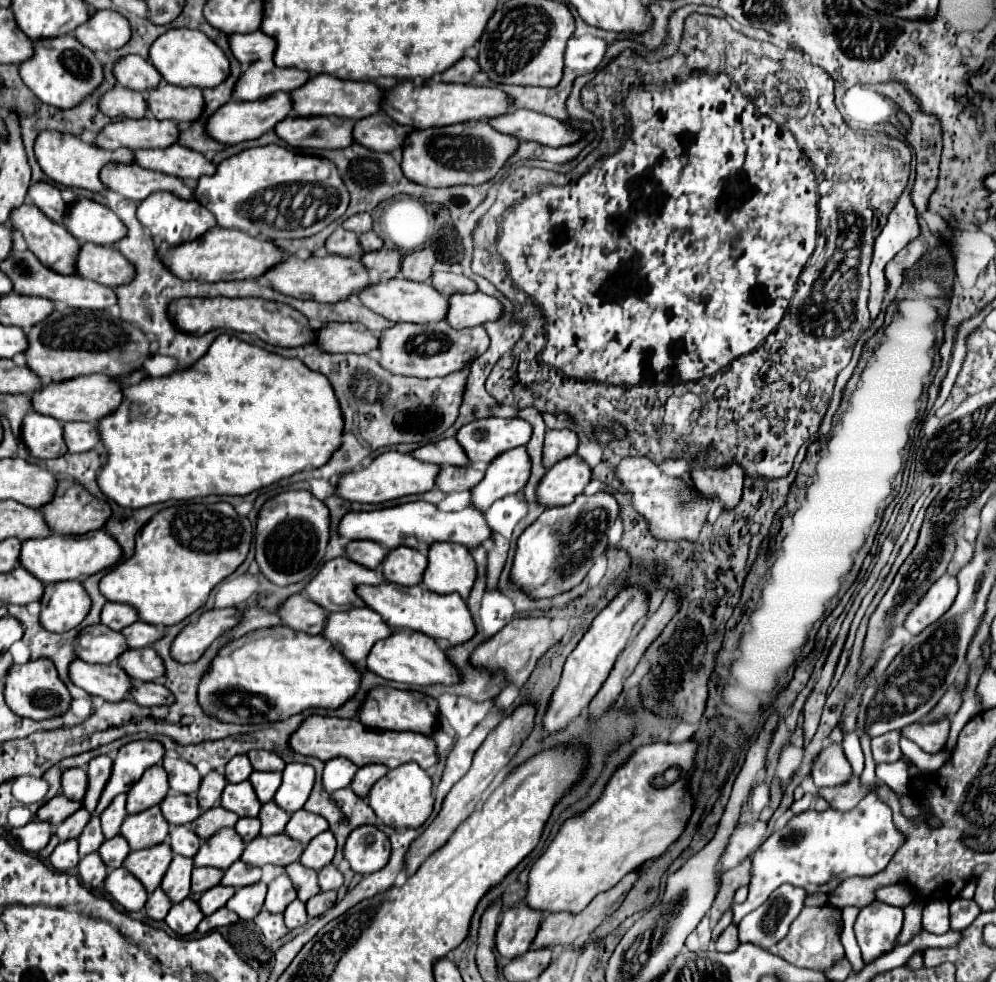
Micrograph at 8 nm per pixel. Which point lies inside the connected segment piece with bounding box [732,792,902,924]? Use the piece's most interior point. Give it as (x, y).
(814, 847)

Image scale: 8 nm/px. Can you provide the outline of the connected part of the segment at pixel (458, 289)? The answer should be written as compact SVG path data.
M436 270L434 278L430 282L432 282L432 286L438 292L442 292L446 296L452 296L452 294L472 294L472 292L478 290L474 280L470 280L470 278L462 276L462 274L452 274L452 272Z

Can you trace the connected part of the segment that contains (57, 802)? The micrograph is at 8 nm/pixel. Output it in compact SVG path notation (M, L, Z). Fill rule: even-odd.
M60 794L60 796L52 798L50 802L46 802L38 810L38 820L46 820L46 822L52 822L52 824L62 824L68 816L72 816L82 806L84 806L84 802L74 802L74 800L68 800Z

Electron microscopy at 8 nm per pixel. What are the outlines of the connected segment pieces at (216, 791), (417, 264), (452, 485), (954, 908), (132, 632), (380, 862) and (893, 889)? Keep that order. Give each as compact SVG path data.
M212 770L202 780L202 786L200 786L198 794L196 794L202 810L210 810L210 808L214 808L220 802L220 794L222 794L226 784L228 784L228 780L220 772L216 772L216 770Z
M424 248L408 254L402 260L402 278L414 282L426 282L432 278L432 268L438 262L436 248Z
M442 466L442 474L438 474L438 488L442 492L470 492L482 478L484 466Z
M958 898L950 904L950 926L952 930L964 930L974 922L974 918L980 914L980 908L974 900Z
M142 620L126 626L122 630L122 634L126 636L126 642L130 648L146 648L152 646L156 640L164 638L164 630L154 626L154 624L146 624Z
M360 826L346 840L344 858L356 874L374 874L390 860L390 840L376 826Z
M894 884L894 886L884 886L876 892L876 898L882 900L882 902L888 902L888 904L894 904L894 906L908 906L914 898L912 898L912 892L904 886L904 884Z

